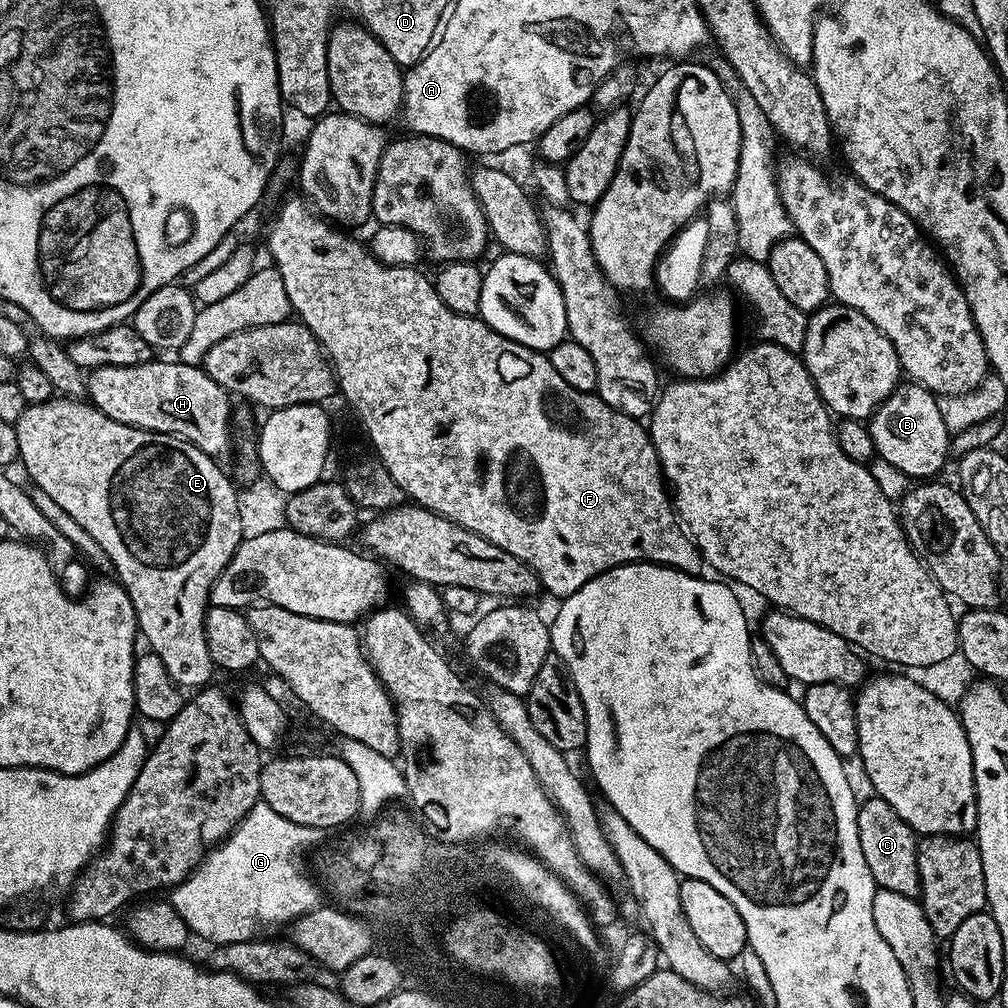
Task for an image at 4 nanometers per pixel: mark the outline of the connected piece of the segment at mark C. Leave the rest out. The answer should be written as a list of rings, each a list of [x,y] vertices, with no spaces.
[[[872,794],[869,800],[859,805],[856,810],[858,830],[862,842],[862,858],[866,858],[866,866],[870,866],[870,874],[874,878],[877,889],[897,891],[898,894],[919,897],[920,879],[918,878],[918,862],[916,861],[917,833],[911,826],[902,822],[898,814],[882,797]]]

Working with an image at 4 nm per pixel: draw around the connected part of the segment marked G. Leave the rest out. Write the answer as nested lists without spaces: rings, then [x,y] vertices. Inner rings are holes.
[[[257,802],[250,810],[250,814],[246,814],[246,818],[242,823],[239,824],[221,844],[215,845],[215,847],[205,855],[204,859],[200,861],[199,866],[192,871],[181,884],[177,884],[175,888],[171,889],[170,903],[174,906],[174,910],[178,910],[182,922],[186,922],[189,933],[191,933],[193,937],[201,936],[202,939],[209,940],[212,946],[250,940],[267,933],[264,932],[267,928],[280,928],[283,924],[285,924],[285,926],[291,925],[308,912],[313,912],[314,909],[321,907],[322,904],[322,892],[318,887],[317,881],[310,875],[309,869],[308,872],[304,869],[304,859],[307,858],[308,851],[310,851],[312,847],[315,849],[317,845],[321,843],[321,841],[319,842],[320,836],[322,836],[321,829],[302,826],[298,822],[290,822],[290,818],[282,818],[282,814],[278,814],[278,810],[274,810],[269,804]]]

